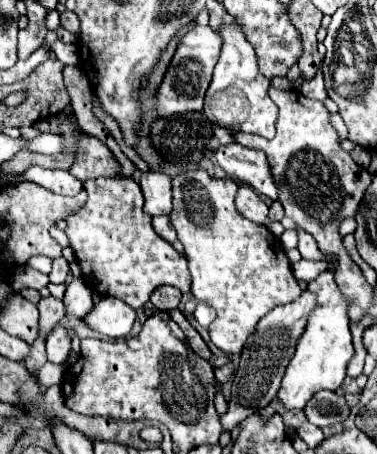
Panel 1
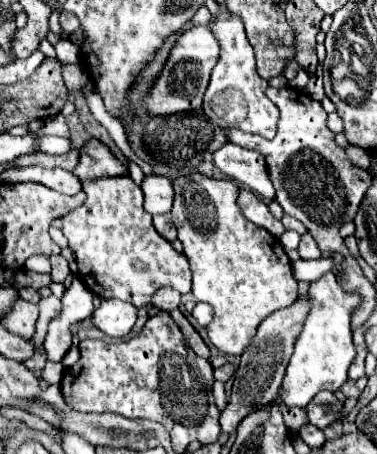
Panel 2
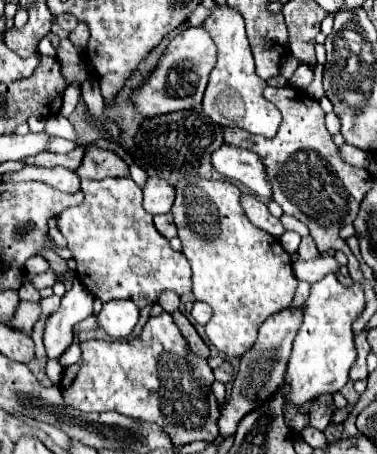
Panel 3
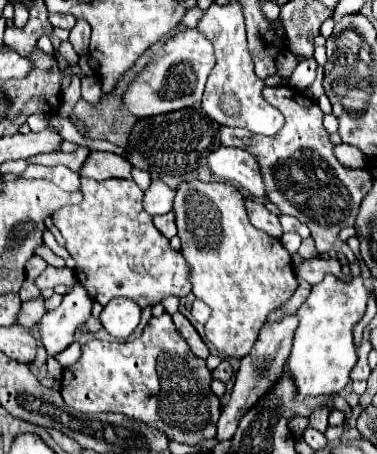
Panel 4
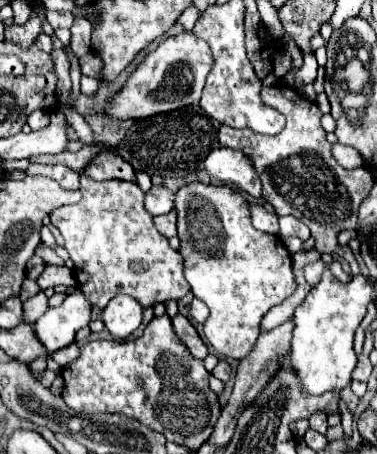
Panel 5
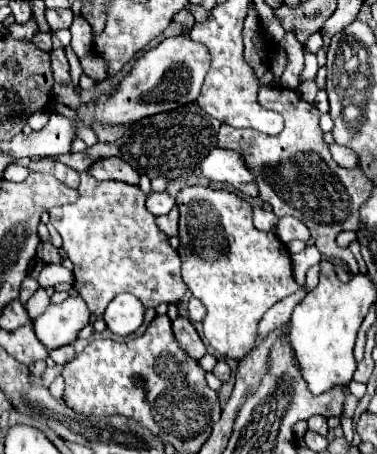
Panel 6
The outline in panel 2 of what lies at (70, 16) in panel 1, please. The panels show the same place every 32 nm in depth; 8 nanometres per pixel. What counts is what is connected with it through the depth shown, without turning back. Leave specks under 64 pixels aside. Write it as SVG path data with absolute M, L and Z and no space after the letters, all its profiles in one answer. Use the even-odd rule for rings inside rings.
M60 12L60 26L62 26L62 30L72 34L72 32L76 32L80 28L80 22L72 12Z

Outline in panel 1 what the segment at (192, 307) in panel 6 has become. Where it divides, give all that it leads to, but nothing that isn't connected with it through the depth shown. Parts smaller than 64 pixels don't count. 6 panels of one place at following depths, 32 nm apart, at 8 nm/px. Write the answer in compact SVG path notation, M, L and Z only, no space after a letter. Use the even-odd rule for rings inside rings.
M198 302L196 310L194 310L194 318L198 320L198 324L200 324L202 328L208 328L208 326L212 324L212 320L216 318L216 312L214 312L212 306L208 306L208 304L204 304L204 302Z

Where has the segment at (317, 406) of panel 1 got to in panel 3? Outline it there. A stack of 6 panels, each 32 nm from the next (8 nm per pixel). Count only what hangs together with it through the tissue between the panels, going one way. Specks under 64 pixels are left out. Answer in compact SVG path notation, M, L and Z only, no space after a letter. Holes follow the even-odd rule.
M320 394L320 396L316 396L314 402L312 402L312 406L310 406L310 412L308 412L310 426L314 426L318 430L324 430L330 424L330 420L332 420L332 416L334 416L336 410L338 408L334 404L332 394Z

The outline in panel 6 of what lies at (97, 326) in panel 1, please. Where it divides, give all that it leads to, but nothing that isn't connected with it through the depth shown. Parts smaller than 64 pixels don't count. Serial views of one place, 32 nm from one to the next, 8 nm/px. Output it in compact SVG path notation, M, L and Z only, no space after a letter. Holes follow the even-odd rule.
M120 294L108 304L108 308L104 310L102 318L106 322L106 328L112 334L130 336L142 324L144 306L140 304L140 300L136 300L136 296Z

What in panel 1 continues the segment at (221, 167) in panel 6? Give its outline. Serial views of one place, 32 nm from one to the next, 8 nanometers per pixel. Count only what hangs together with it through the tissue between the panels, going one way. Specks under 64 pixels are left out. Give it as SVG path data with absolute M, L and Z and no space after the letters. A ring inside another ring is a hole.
M242 144L220 146L216 152L216 162L242 184L252 186L258 194L266 194L270 200L278 200L278 188L272 178L266 154L256 148L246 148Z

